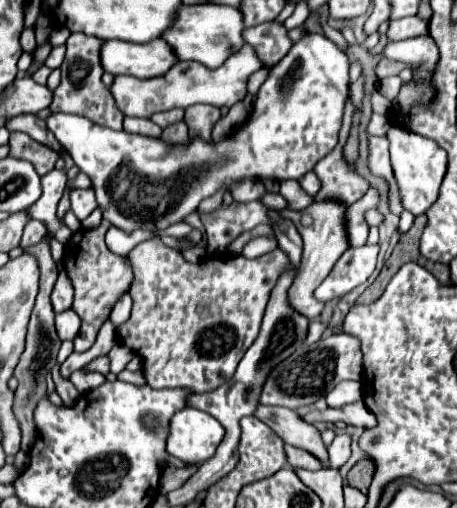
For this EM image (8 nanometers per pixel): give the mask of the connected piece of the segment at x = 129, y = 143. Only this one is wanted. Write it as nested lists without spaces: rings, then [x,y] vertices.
[[[302,26],[302,38],[300,38],[300,40],[288,50],[288,54],[270,70],[266,82],[260,86],[260,90],[258,90],[258,94],[256,94],[254,108],[252,108],[248,120],[246,120],[238,130],[234,130],[232,134],[224,136],[224,140],[220,140],[220,142],[214,142],[214,140],[210,142],[210,140],[202,140],[202,136],[192,136],[192,138],[188,140],[188,144],[170,144],[170,142],[166,142],[166,140],[162,140],[162,138],[150,138],[150,136],[142,136],[142,134],[130,134],[130,132],[124,132],[124,130],[110,130],[110,128],[98,126],[98,124],[94,124],[94,122],[90,122],[90,120],[86,120],[86,118],[82,118],[82,116],[76,116],[76,114],[52,114],[52,116],[46,120],[46,124],[48,124],[48,128],[54,132],[54,136],[58,138],[58,142],[68,150],[68,154],[70,154],[72,160],[74,160],[74,164],[92,180],[92,188],[94,188],[94,192],[96,192],[98,208],[102,210],[104,218],[106,218],[112,226],[124,230],[126,234],[130,234],[130,232],[134,232],[134,230],[138,230],[138,228],[142,228],[142,230],[164,230],[164,228],[172,226],[172,224],[184,222],[184,218],[186,218],[188,214],[192,214],[192,212],[198,210],[198,206],[200,206],[200,202],[202,202],[204,198],[214,196],[218,190],[222,190],[222,192],[232,192],[232,188],[234,188],[236,184],[240,184],[242,180],[246,180],[246,178],[256,178],[256,180],[266,180],[266,178],[270,178],[270,180],[276,180],[276,182],[288,180],[288,178],[296,178],[296,180],[298,180],[298,178],[302,178],[306,172],[314,170],[314,166],[318,164],[318,160],[322,160],[324,156],[328,156],[328,154],[336,148],[336,144],[338,144],[338,134],[340,134],[340,128],[342,128],[344,106],[346,106],[346,100],[348,100],[348,96],[350,96],[350,94],[348,94],[348,86],[350,86],[350,60],[348,60],[348,56],[346,56],[332,40],[328,40],[324,34],[308,32],[306,26]]]

